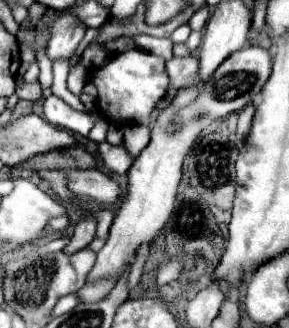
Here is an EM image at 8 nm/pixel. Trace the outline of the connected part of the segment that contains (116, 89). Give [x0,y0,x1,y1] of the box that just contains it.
[92,49,168,127]

